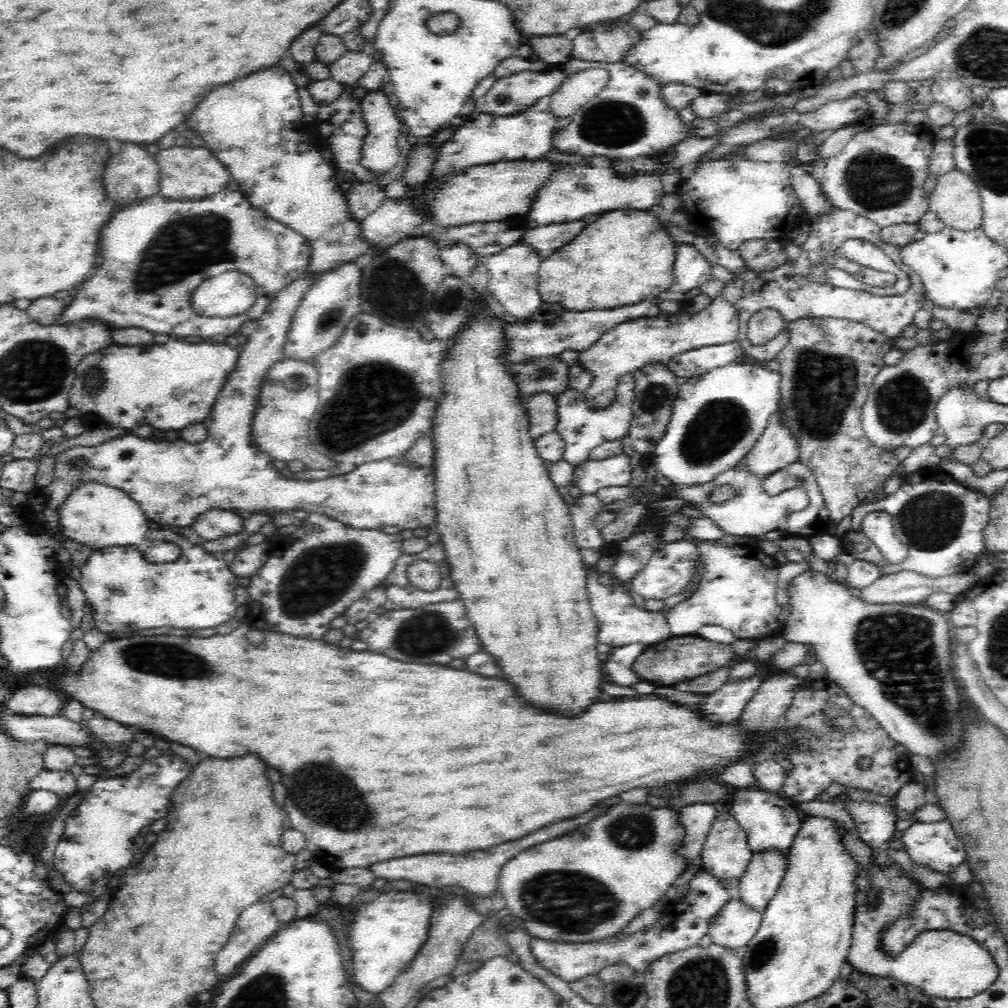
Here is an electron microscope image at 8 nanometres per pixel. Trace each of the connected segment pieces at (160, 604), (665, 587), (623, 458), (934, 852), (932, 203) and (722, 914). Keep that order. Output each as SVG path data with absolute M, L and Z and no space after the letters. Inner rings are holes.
M150 530L149 540L164 540L174 542L179 549L178 558L166 564L148 564L136 547L108 546L96 549L80 567L82 576L79 580L81 589L86 596L86 602L91 607L94 624L102 632L112 633L131 630L134 633L147 633L152 628L212 628L228 622L236 616L236 597L234 590L238 588L238 578L231 571L224 559L210 554L203 544L194 544L184 536L172 530Z
M686 539L667 543L662 549L656 550L644 568L631 578L632 590L646 600L650 598L664 600L684 592L696 574L696 564L698 564L700 553L698 546Z
M626 454L600 460L590 459L574 472L573 485L582 495L595 495L601 488L626 486L631 482L631 462Z
M946 818L938 822L917 822L902 832L903 849L915 864L950 874L964 860L966 847Z
M956 168L939 176L928 196L929 211L934 211L945 226L958 230L981 227L982 199L975 182Z
M732 893L707 926L707 935L714 944L736 950L746 946L756 934L763 920L763 912L748 905Z

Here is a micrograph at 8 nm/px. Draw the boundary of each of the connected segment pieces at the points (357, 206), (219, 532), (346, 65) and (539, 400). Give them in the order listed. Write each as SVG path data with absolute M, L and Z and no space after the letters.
M368 181L352 187L347 194L350 213L360 220L372 214L388 199L384 190L382 185Z
M211 508L199 514L192 524L196 534L206 541L240 534L244 530L243 518L234 510Z
M347 51L329 64L331 78L354 87L372 66L373 56L363 51Z
M547 392L533 395L523 400L523 408L526 410L527 434L530 439L538 438L555 431L558 422L558 414L555 413L555 396Z

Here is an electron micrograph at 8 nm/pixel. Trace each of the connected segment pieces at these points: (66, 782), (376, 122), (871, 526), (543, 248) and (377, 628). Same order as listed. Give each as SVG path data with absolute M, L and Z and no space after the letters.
M42 769L29 782L28 790L50 790L58 793L60 797L60 805L63 806L64 801L77 792L76 777L71 771L55 771Z
M382 89L367 92L361 98L361 107L367 133L363 140L362 165L373 170L374 173L384 173L398 164L400 148L398 148L398 136L405 129L404 122L398 111L390 104L390 98Z
M871 511L863 517L863 531L871 547L879 550L880 556L892 564L907 557L908 549L896 536L892 515L886 511Z
M581 220L564 223L526 228L520 244L531 248L542 259L551 257L554 252L566 243L576 238L582 232L586 222Z
M460 598L428 603L413 609L387 610L357 632L356 644L368 646L372 652L386 654L394 660L418 664L448 664L448 660L452 658L458 662L460 658L466 658L480 650L474 626L466 614L464 601Z

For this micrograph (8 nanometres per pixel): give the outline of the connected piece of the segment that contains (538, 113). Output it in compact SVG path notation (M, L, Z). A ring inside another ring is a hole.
M551 96L537 98L530 108L524 108L524 110L520 110L520 112L510 114L509 116L473 111L463 119L462 125L454 130L451 138L438 147L438 160L434 164L431 176L443 177L444 175L449 175L474 165L485 165L500 161L538 159L552 149L551 144L555 134L554 130L558 131L558 129L560 130L572 121L573 116L560 117L553 113Z

